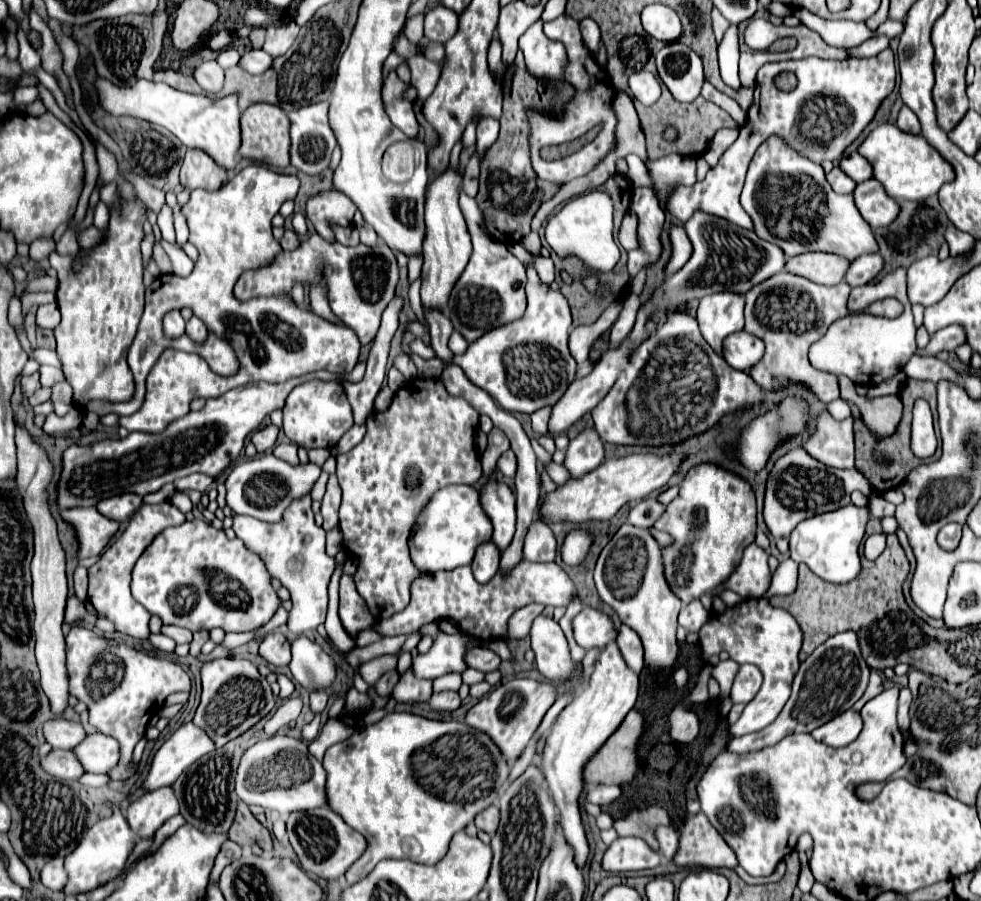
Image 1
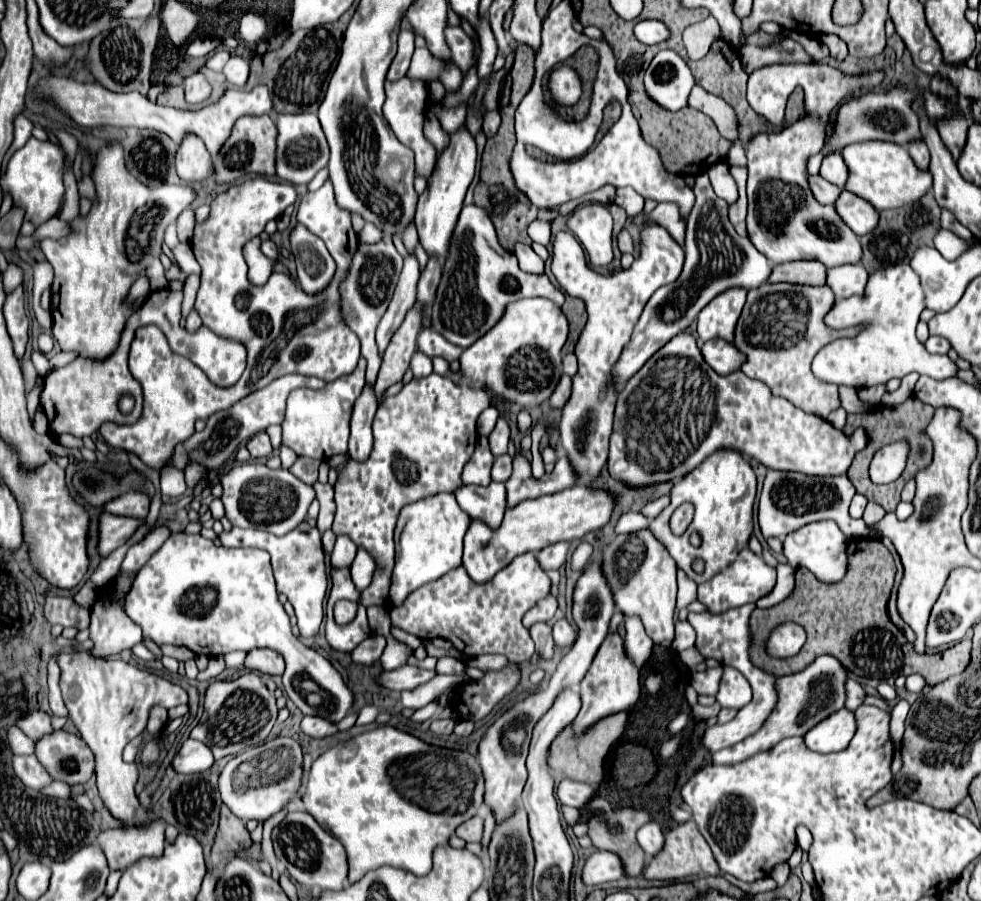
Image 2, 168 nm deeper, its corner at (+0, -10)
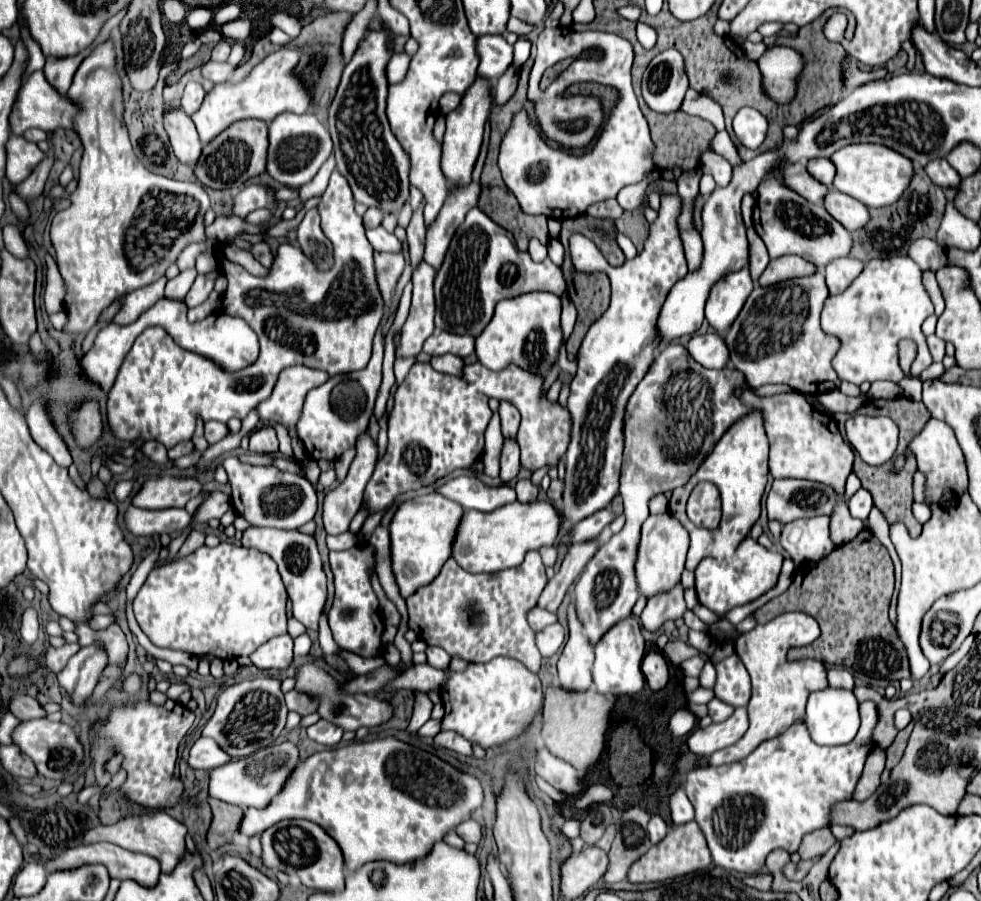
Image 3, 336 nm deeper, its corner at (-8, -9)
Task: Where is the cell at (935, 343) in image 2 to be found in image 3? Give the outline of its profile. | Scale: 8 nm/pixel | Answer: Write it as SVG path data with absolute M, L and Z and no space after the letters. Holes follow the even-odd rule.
M928 336L928 348L930 348L930 354L932 354L932 360L934 362L942 362L944 358L944 342L938 338L938 336Z

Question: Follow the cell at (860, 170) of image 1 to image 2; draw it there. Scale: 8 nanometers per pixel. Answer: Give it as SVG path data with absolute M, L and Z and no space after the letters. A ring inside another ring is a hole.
M832 153L832 155L826 155L824 161L822 161L822 169L820 169L820 175L838 185L838 187L844 187L846 185L846 175L848 175L848 169L846 169L846 163L842 161L842 155L840 153Z

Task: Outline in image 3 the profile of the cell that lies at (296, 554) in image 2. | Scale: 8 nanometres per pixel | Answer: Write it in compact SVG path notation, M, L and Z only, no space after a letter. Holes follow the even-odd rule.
M248 528L242 536L242 546L256 548L260 552L270 554L270 558L278 564L278 572L284 580L284 586L288 590L294 618L300 620L308 630L318 630L318 618L326 604L326 574L322 568L322 560L316 548L316 540L310 534L300 532L286 532L276 528Z

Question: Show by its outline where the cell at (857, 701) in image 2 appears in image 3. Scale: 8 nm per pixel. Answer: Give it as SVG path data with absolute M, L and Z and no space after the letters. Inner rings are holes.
M828 668L828 684L834 688L846 688L846 690L854 688L852 674L846 668Z

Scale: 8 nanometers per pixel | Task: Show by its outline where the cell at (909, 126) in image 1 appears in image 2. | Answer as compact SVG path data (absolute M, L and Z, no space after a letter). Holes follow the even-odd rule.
M914 139L908 143L908 151L914 159L914 163L920 167L920 169L928 169L928 161L930 161L930 153L928 153L928 147L922 139Z

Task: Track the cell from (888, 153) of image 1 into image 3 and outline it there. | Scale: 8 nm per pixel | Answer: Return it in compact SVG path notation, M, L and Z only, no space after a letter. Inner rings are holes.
M850 144L834 152L830 160L836 166L836 176L834 176L832 186L860 200L868 208L880 208L880 206L894 204L902 196L902 192L908 188L910 178L914 174L912 162L906 156L882 144Z

